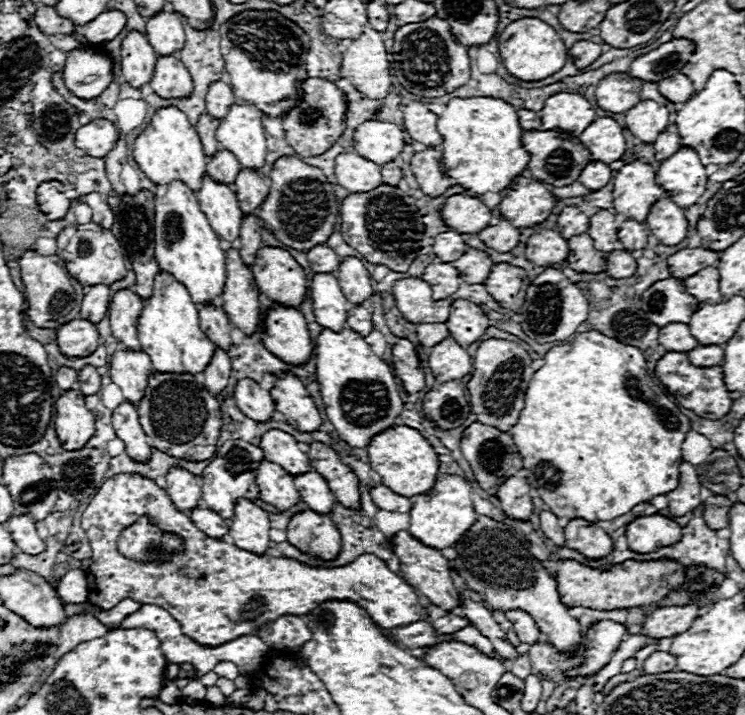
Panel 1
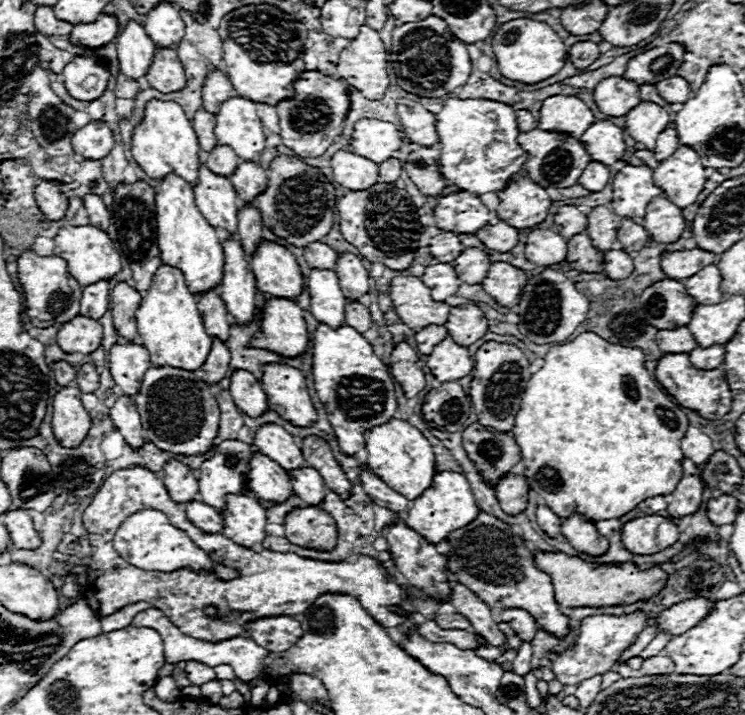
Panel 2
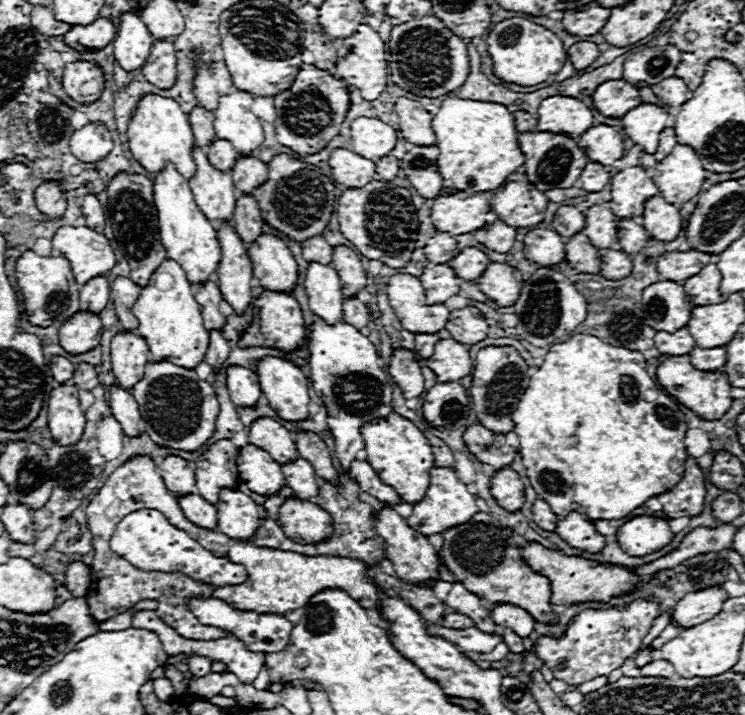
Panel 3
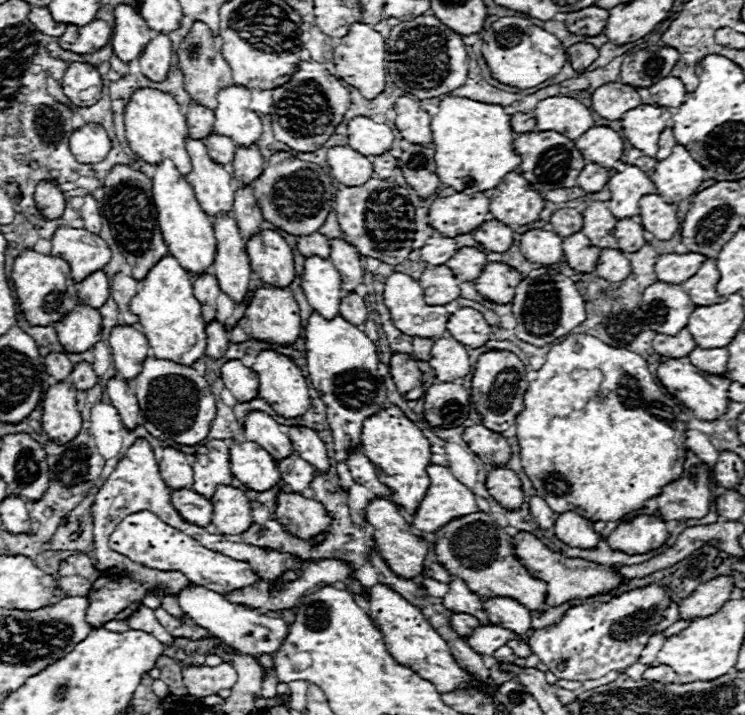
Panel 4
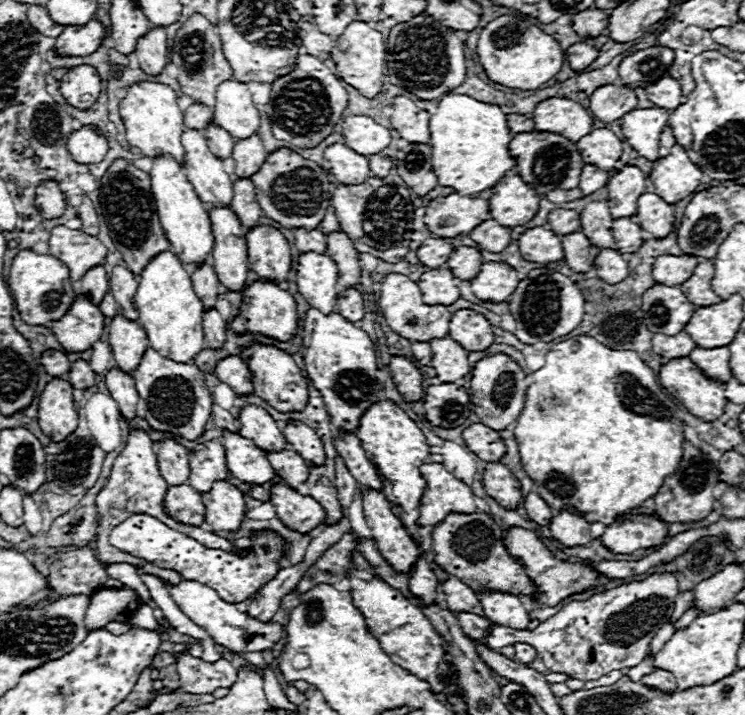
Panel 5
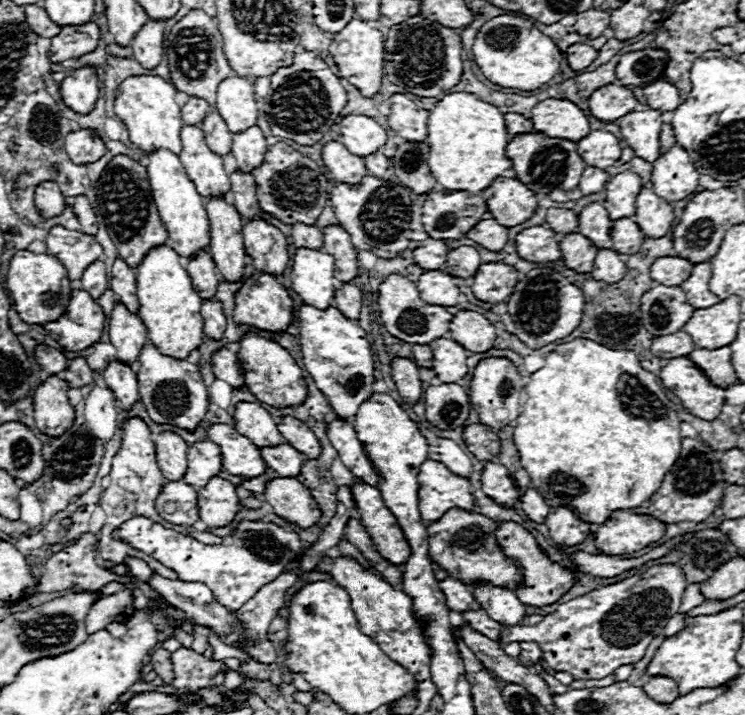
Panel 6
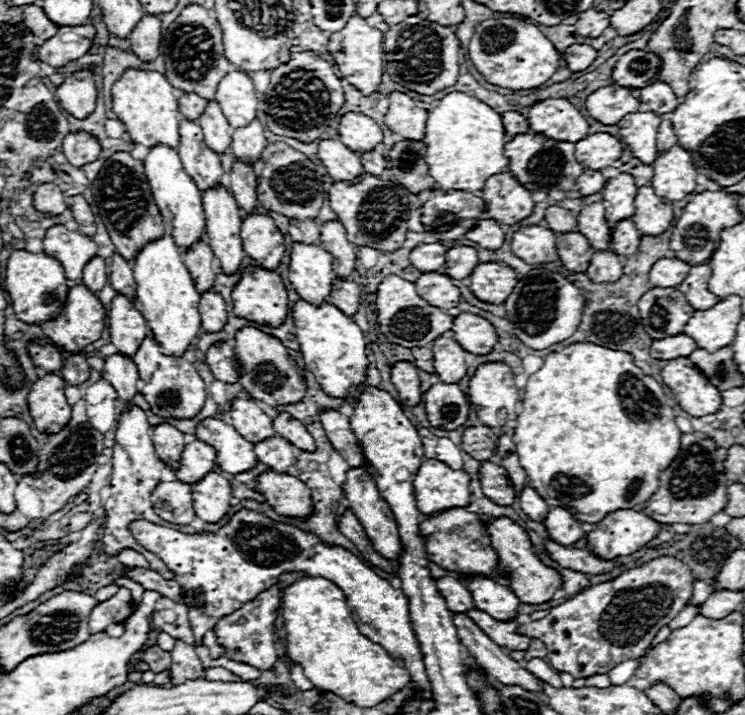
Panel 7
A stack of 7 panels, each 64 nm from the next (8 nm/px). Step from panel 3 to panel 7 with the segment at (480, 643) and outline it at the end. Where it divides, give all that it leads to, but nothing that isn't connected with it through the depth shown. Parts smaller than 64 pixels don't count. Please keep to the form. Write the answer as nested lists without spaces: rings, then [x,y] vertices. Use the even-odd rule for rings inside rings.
[[[660,556],[620,574],[612,582],[586,588],[568,602],[552,608],[546,618],[520,626],[520,634],[542,640],[548,650],[546,662],[558,672],[570,672],[574,678],[608,674],[620,662],[644,654],[656,632],[686,606],[692,596],[692,584],[694,578],[684,562]]]

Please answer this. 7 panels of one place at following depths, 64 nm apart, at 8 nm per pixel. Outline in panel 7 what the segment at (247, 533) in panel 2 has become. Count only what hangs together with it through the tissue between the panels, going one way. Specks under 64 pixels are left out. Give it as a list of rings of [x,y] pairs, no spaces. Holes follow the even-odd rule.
[[[210,472],[202,482],[192,486],[194,496],[194,510],[198,518],[202,518],[208,524],[220,522],[228,510],[232,500],[232,486],[226,478],[222,478],[216,472]]]

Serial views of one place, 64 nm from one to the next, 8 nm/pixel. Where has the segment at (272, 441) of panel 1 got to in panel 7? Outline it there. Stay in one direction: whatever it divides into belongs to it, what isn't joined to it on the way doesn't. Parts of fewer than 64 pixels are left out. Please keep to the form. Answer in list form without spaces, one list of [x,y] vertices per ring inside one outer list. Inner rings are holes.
[[[234,398],[230,418],[232,426],[236,426],[236,430],[250,442],[262,442],[264,438],[276,436],[272,418],[266,416],[250,398]]]

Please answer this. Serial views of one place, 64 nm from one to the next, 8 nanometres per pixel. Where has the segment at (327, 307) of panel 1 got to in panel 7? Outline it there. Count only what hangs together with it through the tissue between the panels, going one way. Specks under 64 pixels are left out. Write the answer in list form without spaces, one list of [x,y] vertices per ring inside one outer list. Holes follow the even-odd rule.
[[[292,244],[288,278],[292,288],[306,302],[324,302],[330,296],[332,280],[332,256],[322,246]]]

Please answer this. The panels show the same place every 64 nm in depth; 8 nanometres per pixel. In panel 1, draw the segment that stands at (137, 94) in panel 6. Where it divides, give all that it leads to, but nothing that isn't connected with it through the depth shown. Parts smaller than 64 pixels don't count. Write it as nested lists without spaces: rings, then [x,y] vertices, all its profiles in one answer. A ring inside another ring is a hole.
[[[174,106],[160,108],[152,116],[148,128],[134,140],[132,154],[140,170],[156,186],[168,186],[168,182],[188,182],[188,188],[194,192],[200,190],[202,186],[202,178],[206,174],[206,164],[208,164],[202,150],[202,142],[194,126],[188,122],[186,114]]]

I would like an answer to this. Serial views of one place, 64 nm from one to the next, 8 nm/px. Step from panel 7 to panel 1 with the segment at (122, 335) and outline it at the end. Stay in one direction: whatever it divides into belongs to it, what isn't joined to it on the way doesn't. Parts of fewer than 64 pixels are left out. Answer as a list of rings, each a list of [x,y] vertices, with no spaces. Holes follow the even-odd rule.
[[[122,350],[110,356],[110,378],[122,390],[124,398],[132,404],[140,402],[144,396],[148,374],[152,372],[152,362],[142,350]]]

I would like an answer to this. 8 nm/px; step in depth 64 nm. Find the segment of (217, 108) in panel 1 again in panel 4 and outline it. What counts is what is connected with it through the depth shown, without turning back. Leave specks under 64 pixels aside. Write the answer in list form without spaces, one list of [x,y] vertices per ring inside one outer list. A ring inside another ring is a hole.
[[[196,22],[192,26],[190,36],[178,48],[178,60],[180,60],[180,68],[184,72],[184,86],[186,86],[188,94],[192,96],[192,100],[196,104],[202,104],[202,106],[214,110],[218,106],[218,102],[216,102],[218,92],[224,90],[224,86],[230,86],[234,82],[232,82],[232,72],[230,72],[226,60],[222,58],[220,52],[214,50],[214,36],[206,24]]]

